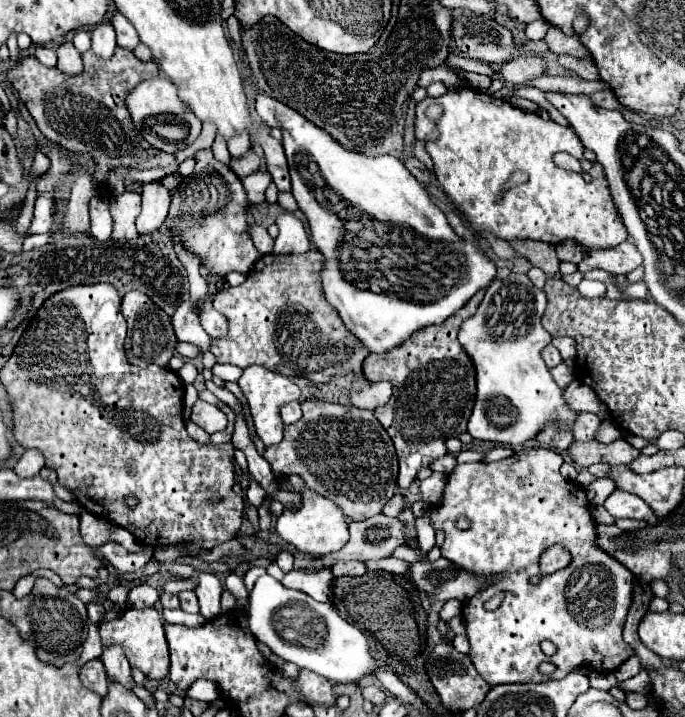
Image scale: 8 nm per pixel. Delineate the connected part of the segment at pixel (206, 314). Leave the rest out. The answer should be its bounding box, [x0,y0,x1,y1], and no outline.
[200,308,228,338]

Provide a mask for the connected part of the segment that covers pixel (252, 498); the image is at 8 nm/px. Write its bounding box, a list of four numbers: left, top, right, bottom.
[246,476,266,508]

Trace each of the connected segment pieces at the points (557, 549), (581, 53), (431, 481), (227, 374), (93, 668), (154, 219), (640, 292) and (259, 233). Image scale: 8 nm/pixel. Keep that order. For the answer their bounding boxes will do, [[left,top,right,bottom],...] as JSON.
[[540,544,572,574],[544,28,588,58],[420,472,446,506],[212,364,242,382],[82,660,108,696],[138,180,170,232],[620,282,648,298],[250,226,274,256]]

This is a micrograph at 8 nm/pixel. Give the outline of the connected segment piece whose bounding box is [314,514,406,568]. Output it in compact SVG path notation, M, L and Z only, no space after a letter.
M384 514L372 516L362 522L348 524L350 540L338 552L318 556L316 568L332 568L336 562L348 560L380 560L394 552L394 548L406 544L404 524L398 518Z

